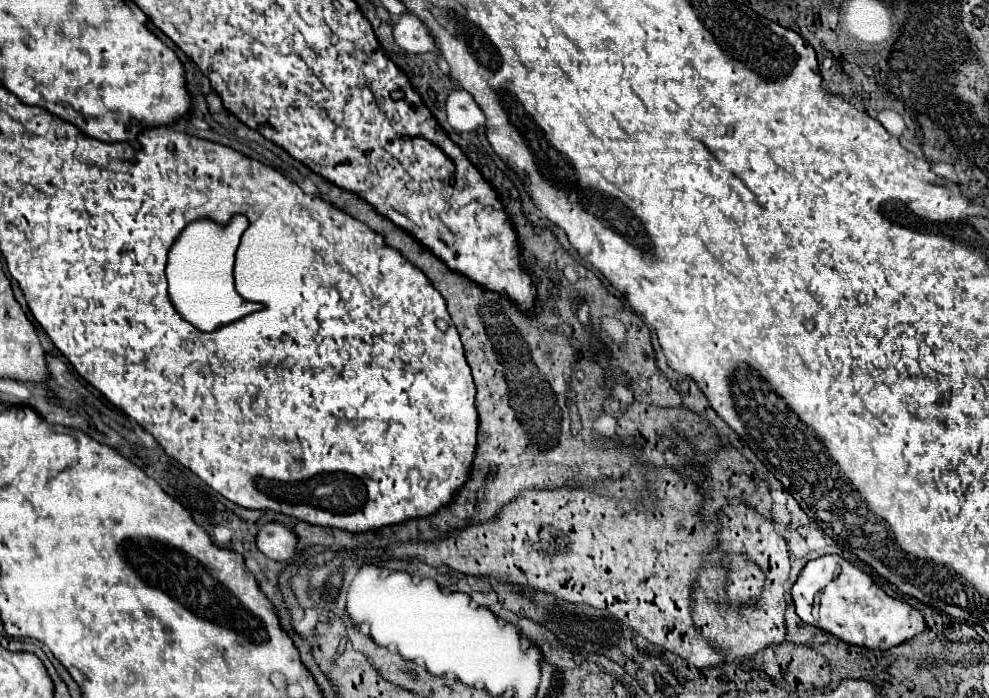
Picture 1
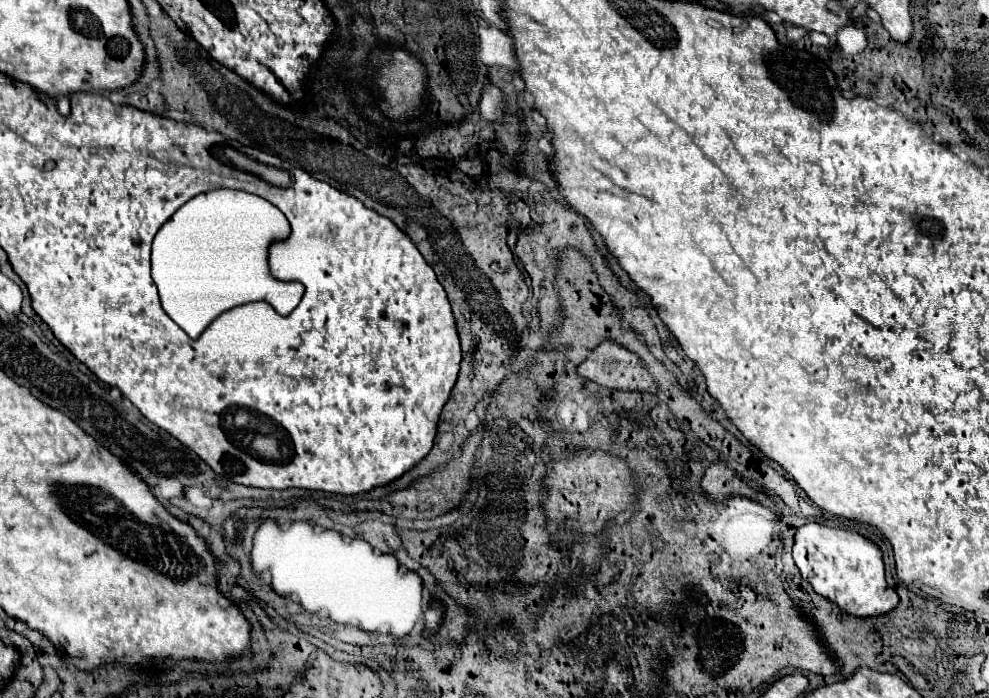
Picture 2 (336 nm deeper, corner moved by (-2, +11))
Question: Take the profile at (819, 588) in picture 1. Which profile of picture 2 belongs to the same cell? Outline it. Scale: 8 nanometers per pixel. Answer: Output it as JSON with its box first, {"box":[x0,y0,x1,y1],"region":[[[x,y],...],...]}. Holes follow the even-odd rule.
{"box":[792,523,900,617],"region":[[[806,523],[796,531],[792,555],[802,579],[810,583],[818,595],[854,617],[886,615],[900,603],[898,593],[886,585],[880,549],[854,531]]]}

